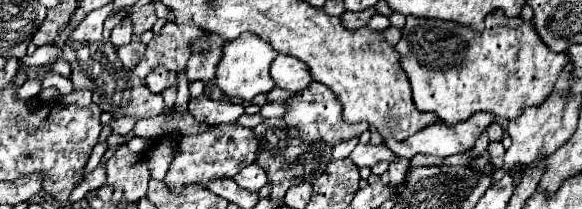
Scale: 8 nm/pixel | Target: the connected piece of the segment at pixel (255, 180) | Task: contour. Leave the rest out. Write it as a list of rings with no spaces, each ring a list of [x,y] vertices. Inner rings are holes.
[[[251,164],[251,166],[245,166],[235,178],[233,178],[235,182],[237,182],[237,186],[239,188],[245,188],[245,190],[255,190],[255,192],[259,192],[265,184],[267,184],[267,176],[265,176],[265,172],[263,172],[263,168],[259,168],[257,164]]]

